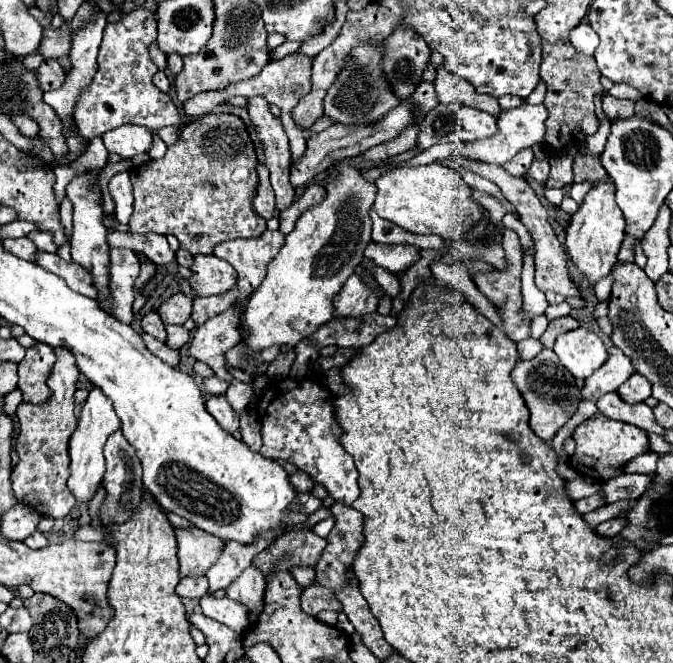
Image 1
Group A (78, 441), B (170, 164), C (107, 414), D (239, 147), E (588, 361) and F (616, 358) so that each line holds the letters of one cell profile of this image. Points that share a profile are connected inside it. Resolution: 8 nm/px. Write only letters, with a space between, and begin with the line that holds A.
A C
B D
E
F

